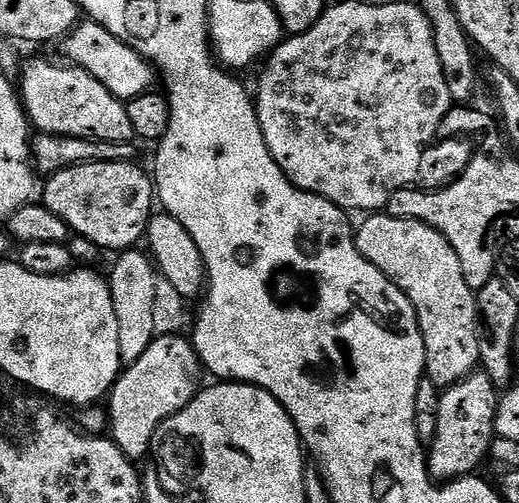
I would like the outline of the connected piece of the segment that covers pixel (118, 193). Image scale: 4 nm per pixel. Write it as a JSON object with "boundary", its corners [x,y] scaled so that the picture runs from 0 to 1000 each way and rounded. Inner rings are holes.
{"boundary":[[[241,318],[239,322],[177,322],[119,334],[91,356],[96,358],[91,366],[87,360],[77,382],[79,404],[87,406],[92,417],[100,417],[100,425],[116,425],[145,471],[177,479],[191,497],[256,495],[264,487],[258,483],[279,471],[281,447],[289,443],[291,427],[299,419],[301,366],[291,344],[287,350],[270,328],[272,324]]]}

